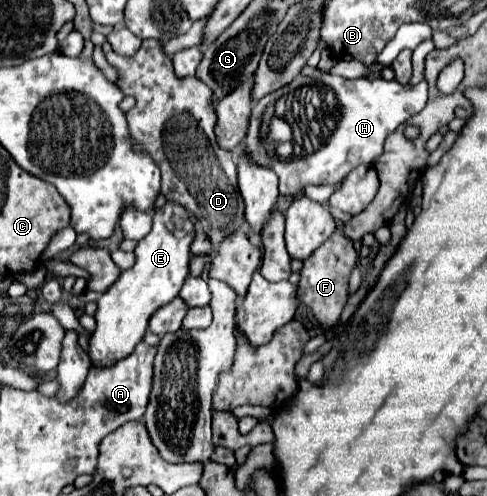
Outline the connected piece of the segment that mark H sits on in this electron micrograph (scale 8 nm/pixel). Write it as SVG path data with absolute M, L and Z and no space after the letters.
M324 75L320 85L326 87L328 97L334 97L334 101L328 101L328 105L324 107L324 115L322 119L326 119L326 127L322 127L320 137L322 137L322 145L314 153L308 157L300 157L300 159L288 159L288 161L280 161L276 157L270 157L264 145L264 135L262 135L262 117L264 117L264 109L262 103L258 103L252 111L250 117L250 129L246 135L246 151L250 151L252 159L258 165L270 167L278 179L280 179L280 195L298 195L306 185L314 183L314 185L338 185L354 167L362 165L362 163L372 163L378 155L382 155L382 147L384 141L390 133L394 133L402 123L406 123L412 115L420 113L426 105L428 99L428 85L426 81L416 83L414 87L410 87L408 83L402 85L396 79L386 81L382 77L364 77L364 79L346 79L346 77L338 77L338 75Z

